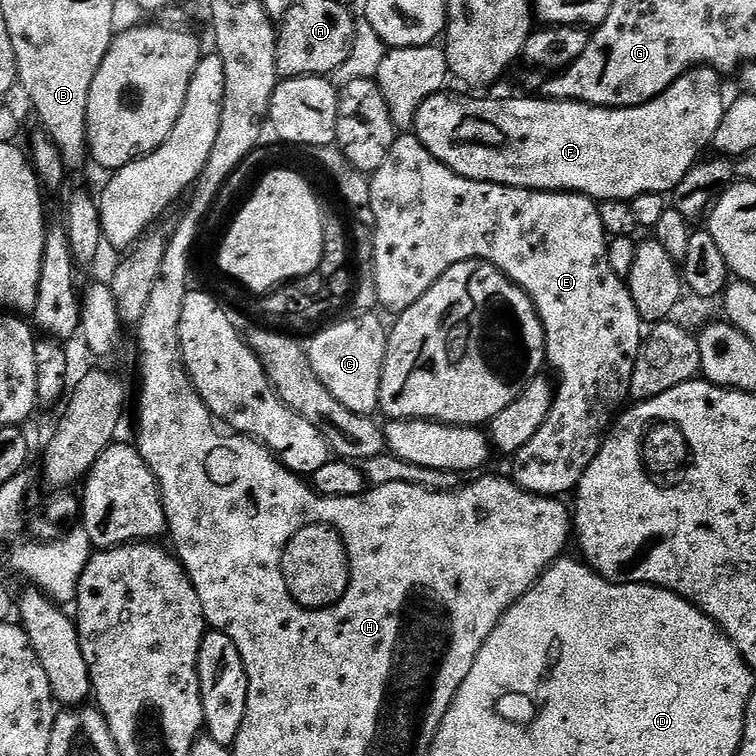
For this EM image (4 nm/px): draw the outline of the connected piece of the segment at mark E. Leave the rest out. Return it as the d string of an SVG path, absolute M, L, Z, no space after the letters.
M415 134L397 135L394 146L390 146L390 154L386 154L386 162L382 162L382 166L378 166L378 170L371 173L370 181L368 205L373 208L374 214L370 271L373 274L374 286L377 288L377 305L380 308L389 308L392 314L405 312L410 306L414 306L414 302L418 302L418 298L422 298L422 294L426 294L426 290L430 290L430 286L434 286L434 282L438 282L438 278L442 278L442 274L446 274L446 270L450 270L450 266L458 266L458 262L467 260L484 260L487 264L492 264L498 270L502 270L502 274L511 278L534 302L538 310L538 318L546 334L546 364L549 369L553 368L560 375L560 384L558 380L555 385L556 397L550 406L550 414L546 414L546 422L542 422L538 434L534 434L534 438L530 438L530 442L526 442L526 446L522 446L522 450L518 450L511 461L513 464L510 476L519 488L524 488L536 496L560 498L565 495L563 492L571 493L579 486L582 474L586 474L590 462L594 462L594 458L600 453L605 436L609 435L614 421L629 403L630 378L634 378L634 362L638 358L642 343L642 331L640 332L642 321L634 306L634 298L630 294L627 283L621 276L614 274L614 270L610 270L610 258L608 257L610 237L608 231L602 226L599 203L590 199L589 196L581 196L579 192L535 192L529 188L511 188L501 184L467 180L454 170L450 170L450 166L438 162L438 158L434 158L434 154L430 154L426 146L422 146L422 142Z

